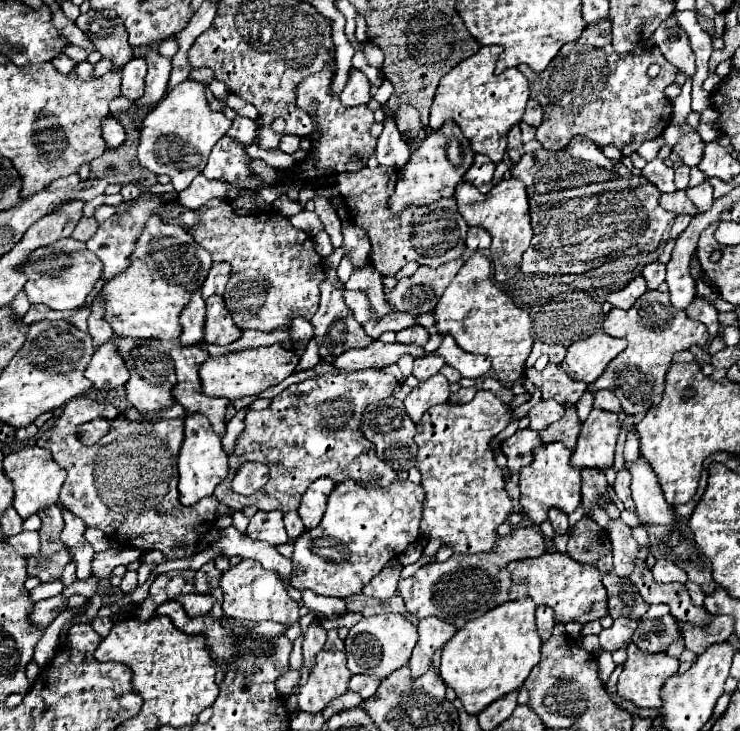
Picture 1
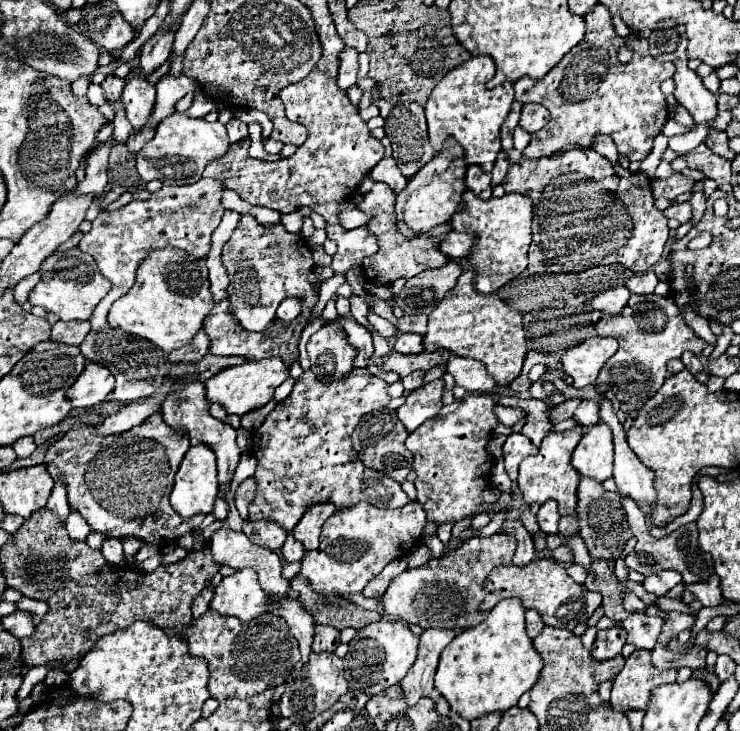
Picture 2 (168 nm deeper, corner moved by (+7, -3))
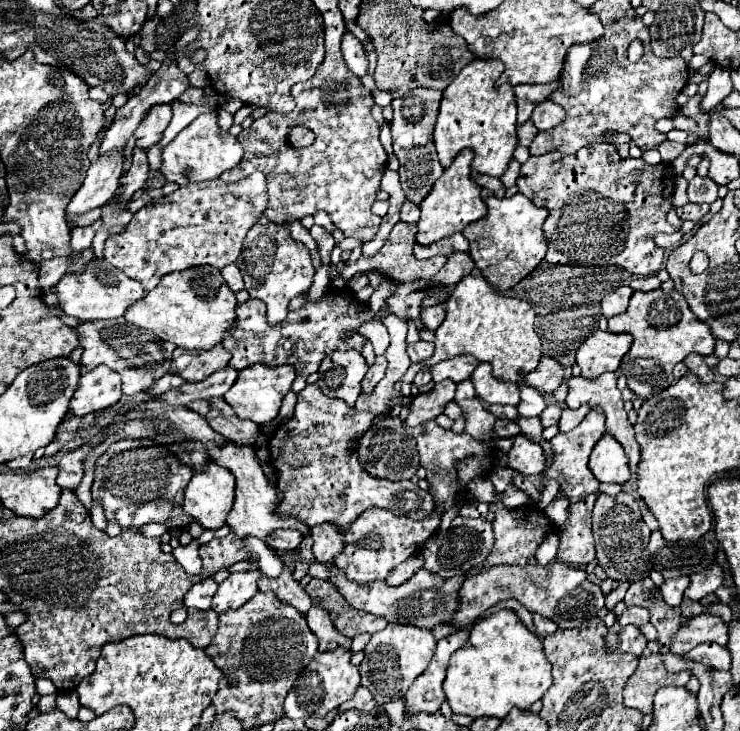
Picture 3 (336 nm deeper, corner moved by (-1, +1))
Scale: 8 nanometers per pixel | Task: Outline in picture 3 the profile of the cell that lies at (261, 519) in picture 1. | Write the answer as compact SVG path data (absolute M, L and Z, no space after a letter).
M284 528L274 530L274 532L268 536L268 540L266 540L266 544L272 546L274 550L278 550L278 552L294 550L294 548L300 546L300 542L302 542L302 534L300 534L298 530L290 530L290 528L286 528L286 530L284 530Z

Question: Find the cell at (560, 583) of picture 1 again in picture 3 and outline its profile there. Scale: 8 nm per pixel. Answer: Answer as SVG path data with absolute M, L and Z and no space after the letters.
M550 562L546 566L542 564L526 564L526 566L510 566L510 564L498 564L490 566L476 576L468 576L460 588L460 608L456 616L450 620L456 628L464 628L474 622L482 612L486 612L490 606L498 604L500 600L516 598L524 608L530 612L538 612L552 622L558 624L558 628L576 628L586 620L596 618L598 610L604 606L604 592L598 584L592 584L584 570L562 564L562 562Z

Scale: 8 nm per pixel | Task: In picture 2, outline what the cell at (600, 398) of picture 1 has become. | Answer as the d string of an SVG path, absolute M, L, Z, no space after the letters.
M582 400L580 406L574 410L572 418L582 426L598 424L598 402L596 400Z

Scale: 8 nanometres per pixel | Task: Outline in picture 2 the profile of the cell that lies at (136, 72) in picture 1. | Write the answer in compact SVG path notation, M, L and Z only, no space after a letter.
M144 76L126 78L126 88L122 92L122 100L126 106L126 116L134 130L142 130L152 114L156 102L156 90L144 80Z

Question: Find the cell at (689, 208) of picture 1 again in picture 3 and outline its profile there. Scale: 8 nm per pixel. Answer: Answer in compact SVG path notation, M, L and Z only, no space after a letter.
M688 202L686 206L676 208L676 214L678 214L682 220L692 220L692 222L698 224L708 210L710 210L708 204L692 204L692 202Z

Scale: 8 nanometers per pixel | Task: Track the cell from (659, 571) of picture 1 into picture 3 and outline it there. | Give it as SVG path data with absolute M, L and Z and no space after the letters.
M678 576L678 578L664 580L664 584L660 586L660 592L664 596L664 602L668 606L678 606L682 602L682 594L688 588L688 584L690 584L690 578L688 576Z

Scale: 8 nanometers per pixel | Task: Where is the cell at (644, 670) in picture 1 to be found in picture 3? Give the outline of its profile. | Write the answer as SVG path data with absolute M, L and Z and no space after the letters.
M648 642L644 652L640 654L638 668L634 670L632 678L628 678L624 686L624 706L636 708L642 714L652 712L652 698L660 686L686 686L690 672L670 674L662 660L660 660L660 646L658 642Z

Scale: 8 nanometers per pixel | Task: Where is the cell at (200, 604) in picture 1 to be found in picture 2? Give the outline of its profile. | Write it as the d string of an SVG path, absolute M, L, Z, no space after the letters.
M204 588L196 598L194 598L194 618L200 618L208 608L210 608L210 600L212 600L214 592L210 588Z

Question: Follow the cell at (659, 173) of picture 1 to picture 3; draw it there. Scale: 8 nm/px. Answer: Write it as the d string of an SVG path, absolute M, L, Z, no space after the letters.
M694 176L688 182L688 198L690 202L706 202L712 204L718 198L718 184L714 184L710 178Z

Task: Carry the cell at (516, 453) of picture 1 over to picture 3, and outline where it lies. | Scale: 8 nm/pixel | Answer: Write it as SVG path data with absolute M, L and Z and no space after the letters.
M524 434L514 438L514 446L508 452L508 466L524 476L536 476L546 468L544 450L540 444L530 442Z

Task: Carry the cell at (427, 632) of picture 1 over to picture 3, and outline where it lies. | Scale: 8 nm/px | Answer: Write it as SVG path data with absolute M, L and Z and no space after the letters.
M460 628L454 634L438 640L436 654L432 656L428 670L424 670L424 674L420 674L420 678L416 678L416 682L408 688L408 694L404 696L408 714L416 714L416 712L432 714L432 712L440 710L440 704L446 698L444 690L442 690L442 682L446 676L448 660L452 656L452 652L456 652L458 648L464 646L466 640L468 640L466 628Z

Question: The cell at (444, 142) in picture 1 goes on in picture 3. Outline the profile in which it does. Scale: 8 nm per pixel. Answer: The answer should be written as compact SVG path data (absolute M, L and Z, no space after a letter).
M464 148L436 180L436 186L432 186L432 190L428 192L428 198L420 202L420 220L418 220L418 232L416 232L418 244L424 244L424 246L434 244L454 232L460 232L466 224L480 220L486 214L486 206L480 198L480 186L476 186L476 182L472 182L472 176L470 176L472 158L474 154L468 148Z

